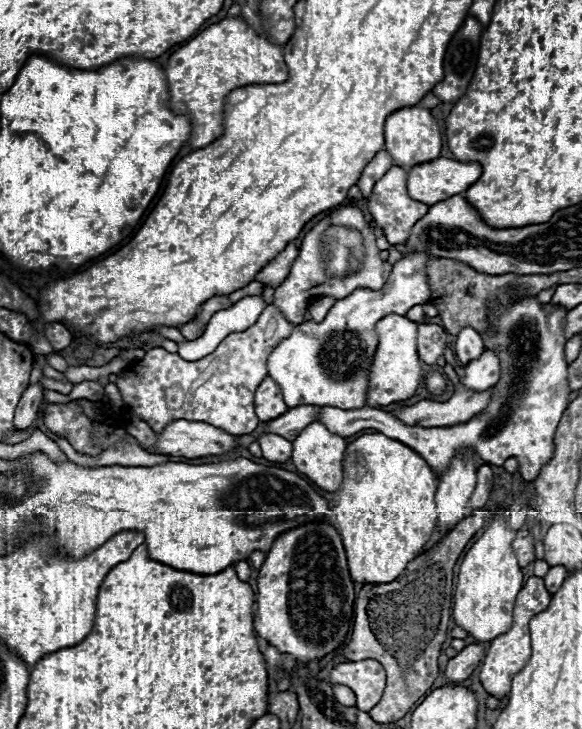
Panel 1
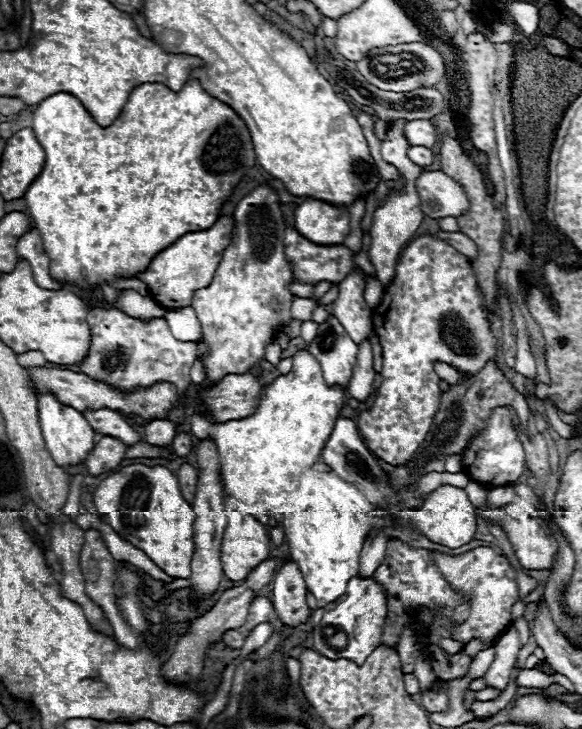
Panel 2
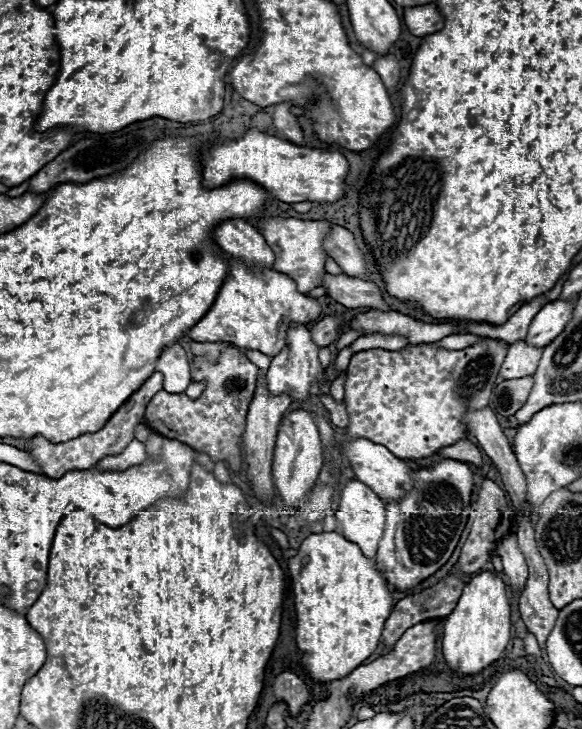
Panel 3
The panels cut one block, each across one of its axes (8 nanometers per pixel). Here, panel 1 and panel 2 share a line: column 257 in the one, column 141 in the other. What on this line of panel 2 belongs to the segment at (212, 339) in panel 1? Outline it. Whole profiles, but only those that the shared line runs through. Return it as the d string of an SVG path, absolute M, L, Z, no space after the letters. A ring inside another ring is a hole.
M126 290L120 298L120 302L116 304L116 308L132 318L150 318L154 312L152 300L148 296L140 296L134 290Z

